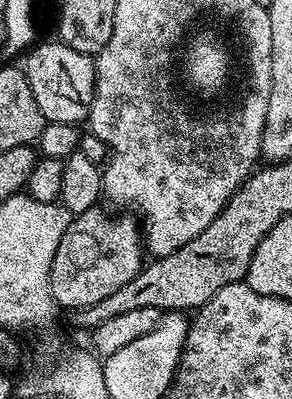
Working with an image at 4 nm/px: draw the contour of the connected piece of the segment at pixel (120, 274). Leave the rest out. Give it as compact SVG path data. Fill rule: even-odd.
M97 207L75 214L72 225L66 227L66 235L62 235L62 243L58 243L58 251L54 251L54 263L50 267L50 287L52 298L61 310L75 311L94 303L102 303L106 295L114 295L114 291L126 287L126 283L130 283L130 279L134 279L134 275L138 275L146 264L146 242L137 218L132 215L111 217L102 210L103 208Z

